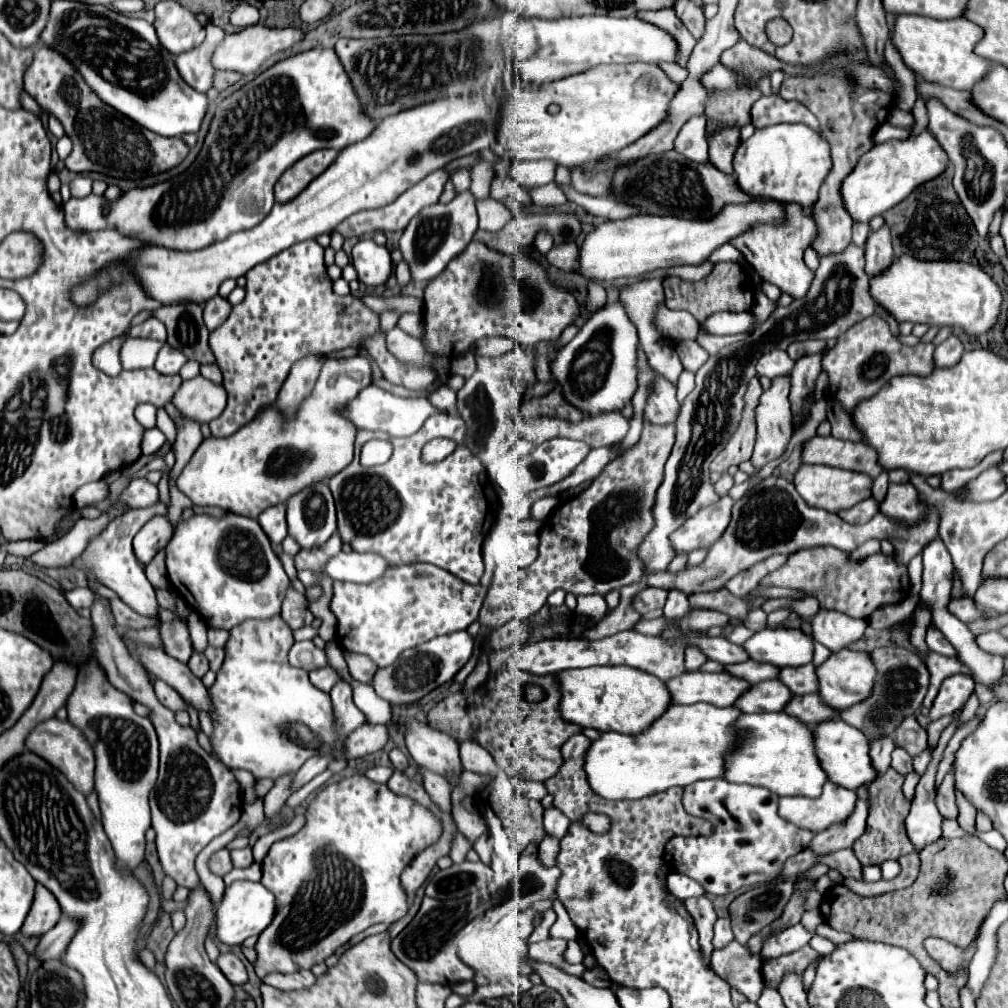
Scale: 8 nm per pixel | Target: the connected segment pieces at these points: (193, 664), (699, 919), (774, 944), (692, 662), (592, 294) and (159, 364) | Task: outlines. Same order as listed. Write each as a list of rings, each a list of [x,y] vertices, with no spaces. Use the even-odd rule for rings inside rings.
[[[193,652],[193,656],[191,656],[191,660],[187,662],[187,666],[191,668],[191,672],[193,672],[197,678],[203,678],[203,676],[207,674],[207,670],[209,670],[207,658],[205,658],[203,654],[197,654],[197,652]]]
[[[699,896],[699,898],[689,898],[685,900],[685,908],[689,910],[689,914],[693,916],[695,920],[695,926],[699,930],[699,944],[701,944],[701,950],[705,956],[711,956],[713,952],[713,944],[711,944],[711,938],[713,938],[713,924],[717,920],[717,914],[713,910],[713,904],[705,898],[705,896]]]
[[[801,922],[795,926],[789,926],[765,940],[765,958],[779,958],[783,954],[795,952],[805,944],[809,944],[809,940],[811,940],[811,932],[805,930]]]
[[[687,648],[687,650],[685,650],[685,668],[687,668],[689,672],[699,670],[703,662],[707,662],[707,658],[705,658],[697,648]]]
[[[592,283],[588,288],[587,302],[584,303],[585,311],[593,314],[597,308],[604,306],[606,297],[607,293],[605,289],[597,283]]]
[[[165,342],[165,344],[161,346],[161,352],[157,354],[155,370],[161,372],[161,374],[177,374],[185,362],[187,362],[187,358],[183,356],[183,352],[171,348],[171,346]]]

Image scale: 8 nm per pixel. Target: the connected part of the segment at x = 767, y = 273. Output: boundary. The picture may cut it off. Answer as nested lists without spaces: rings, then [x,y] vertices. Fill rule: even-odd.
[[[783,202],[783,208],[785,208],[785,224],[757,224],[753,232],[745,232],[745,236],[737,236],[737,240],[731,240],[731,244],[761,274],[765,282],[779,286],[781,292],[791,294],[793,298],[803,298],[813,280],[813,272],[795,272],[795,270],[805,270],[803,252],[807,244],[811,244],[811,240],[817,236],[817,230],[813,220],[801,208],[801,204]]]

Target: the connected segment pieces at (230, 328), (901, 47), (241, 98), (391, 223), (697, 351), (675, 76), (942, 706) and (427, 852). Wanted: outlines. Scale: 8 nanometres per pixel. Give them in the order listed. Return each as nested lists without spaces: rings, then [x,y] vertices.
[[[305,240],[299,244],[293,244],[293,248],[287,248],[279,256],[273,256],[271,260],[257,264],[251,268],[247,278],[247,296],[239,306],[233,306],[231,316],[211,332],[209,346],[215,356],[215,362],[219,364],[223,372],[223,388],[227,390],[227,406],[221,412],[219,418],[209,422],[211,436],[231,436],[241,428],[243,424],[251,422],[253,416],[261,406],[267,406],[275,402],[281,384],[285,382],[293,362],[307,354],[329,354],[333,350],[343,350],[353,344],[353,348],[361,350],[365,336],[375,336],[381,330],[379,326],[379,314],[367,308],[359,298],[355,296],[337,296],[331,290],[331,280],[325,272],[323,262],[323,248],[315,240]]]
[[[897,16],[891,42],[899,50],[907,68],[925,82],[935,82],[955,90],[971,90],[991,68],[991,64],[973,52],[981,40],[983,28],[959,16],[953,20],[935,20],[925,16]]]
[[[313,48],[285,60],[279,60],[249,84],[223,98],[215,106],[215,114],[205,136],[203,148],[195,162],[179,176],[161,184],[131,188],[117,200],[107,202],[105,196],[89,194],[87,198],[71,198],[63,204],[65,226],[77,232],[93,232],[105,228],[117,228],[129,238],[139,238],[147,244],[165,246],[171,250],[201,250],[217,240],[227,238],[233,232],[249,230],[259,224],[273,208],[273,186],[279,176],[295,164],[299,158],[321,150],[343,150],[357,140],[367,138],[377,122],[369,120],[355,96],[355,90],[335,54],[335,50]]]
[[[437,170],[433,174],[429,174],[425,180],[421,180],[419,184],[415,184],[413,188],[409,188],[407,192],[403,192],[403,196],[399,196],[393,204],[387,204],[383,208],[377,208],[377,210],[365,210],[365,212],[357,212],[353,216],[349,216],[347,220],[343,220],[335,230],[341,232],[345,238],[351,238],[351,236],[369,236],[377,230],[381,232],[393,232],[393,230],[403,230],[409,220],[413,216],[417,216],[417,212],[421,212],[421,208],[429,206],[429,204],[437,204],[439,202],[439,196],[443,192],[443,186],[447,182],[447,172],[445,170]]]
[[[695,340],[679,342],[677,354],[679,354],[683,368],[691,370],[691,372],[697,372],[703,366],[703,362],[707,362],[707,352]]]
[[[659,62],[659,66],[661,66],[661,70],[667,72],[667,76],[669,76],[673,82],[677,82],[677,84],[681,84],[681,82],[685,80],[685,76],[688,75],[687,69],[681,68],[677,62]]]
[[[953,674],[945,678],[929,714],[927,716],[917,714],[917,722],[921,722],[921,728],[927,728],[933,720],[939,720],[941,716],[953,714],[955,710],[963,708],[969,696],[973,694],[973,688],[975,688],[975,682],[966,674]]]
[[[439,812],[437,816],[439,816],[441,826],[443,826],[441,838],[433,846],[429,846],[423,852],[419,852],[413,858],[413,862],[405,868],[405,872],[401,874],[401,884],[405,886],[405,892],[407,892],[409,900],[413,900],[417,888],[427,880],[427,876],[431,874],[431,870],[437,864],[437,860],[441,856],[447,856],[449,854],[449,846],[451,846],[451,840],[453,840],[453,834],[455,834],[457,828],[455,828],[455,824],[451,820],[451,814]]]

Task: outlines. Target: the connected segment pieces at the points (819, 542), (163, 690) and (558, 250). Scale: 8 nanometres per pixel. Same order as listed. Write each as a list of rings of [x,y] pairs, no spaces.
[[[769,476],[761,480],[759,484],[751,486],[747,494],[735,502],[733,506],[733,518],[727,526],[721,540],[709,548],[705,560],[695,568],[683,568],[677,574],[671,572],[655,572],[645,576],[649,586],[655,588],[677,588],[685,592],[687,596],[697,592],[713,592],[723,588],[737,572],[743,572],[745,568],[751,568],[755,562],[761,562],[773,554],[793,554],[803,548],[813,546],[835,546],[845,552],[853,552],[863,542],[877,538],[877,540],[891,540],[895,546],[895,558],[901,564],[909,564],[909,560],[917,554],[921,554],[923,546],[931,540],[935,540],[939,530],[939,510],[931,504],[927,504],[925,520],[917,524],[917,528],[895,528],[893,520],[885,516],[883,512],[877,512],[873,520],[857,526],[841,520],[837,514],[825,512],[821,508],[813,508],[805,504],[805,500],[797,494],[795,486],[779,476]]]
[[[155,680],[153,688],[155,688],[157,698],[161,700],[161,704],[165,704],[165,708],[169,708],[171,712],[187,710],[185,700],[183,700],[183,698],[177,694],[177,690],[173,690],[169,684],[165,684],[165,682],[161,682],[161,680]]]
[[[565,242],[565,244],[559,244],[559,246],[553,246],[551,248],[551,252],[549,254],[545,254],[545,258],[547,258],[547,262],[551,264],[551,266],[555,266],[555,268],[559,268],[559,270],[573,270],[577,264],[575,264],[575,260],[577,260],[577,252],[579,252],[579,248],[577,248],[577,244],[575,242]]]

